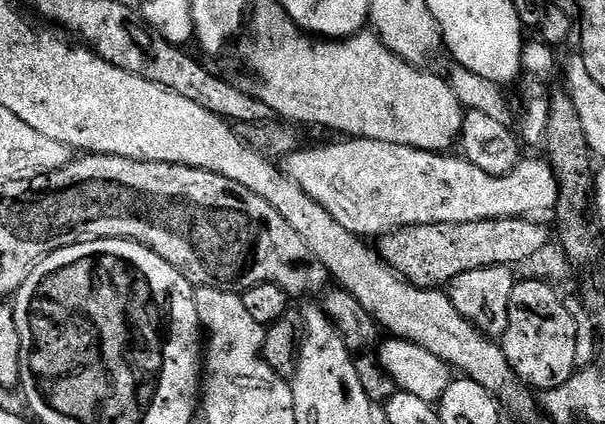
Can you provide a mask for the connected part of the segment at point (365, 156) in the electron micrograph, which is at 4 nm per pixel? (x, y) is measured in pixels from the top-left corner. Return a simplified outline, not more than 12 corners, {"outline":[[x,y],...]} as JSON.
{"outline":[[344,139],[286,173],[346,231],[552,211],[549,162]]}

